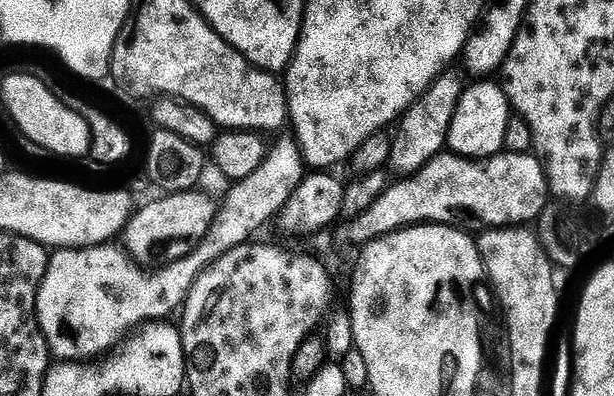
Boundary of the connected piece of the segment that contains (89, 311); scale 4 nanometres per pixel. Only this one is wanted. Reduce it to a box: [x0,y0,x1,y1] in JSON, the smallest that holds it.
[36,137,307,361]

